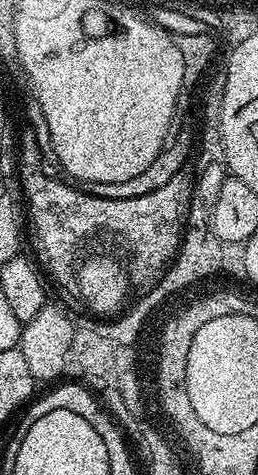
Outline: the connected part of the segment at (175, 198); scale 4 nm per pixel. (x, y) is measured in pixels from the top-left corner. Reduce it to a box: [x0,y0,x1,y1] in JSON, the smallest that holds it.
[16,134,195,317]

